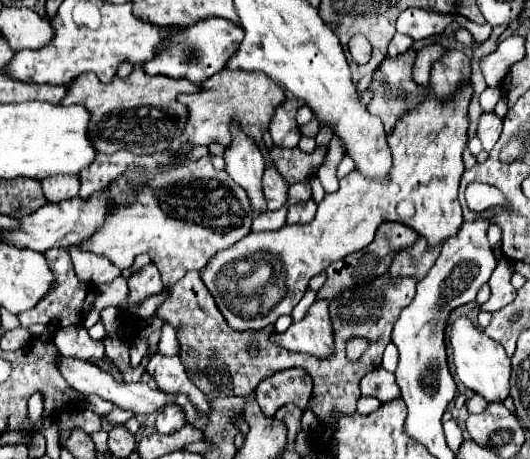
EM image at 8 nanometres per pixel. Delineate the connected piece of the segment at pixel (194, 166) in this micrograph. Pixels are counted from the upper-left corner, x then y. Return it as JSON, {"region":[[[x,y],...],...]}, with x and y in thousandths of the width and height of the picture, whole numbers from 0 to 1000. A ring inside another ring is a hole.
{"region":[[[249,331],[189,336],[170,366],[151,375],[155,405],[151,405],[147,427],[151,431],[170,431],[174,418],[196,414],[230,375],[238,375],[245,366],[257,366],[257,362],[279,375],[283,397],[275,401],[275,410],[268,410],[268,418],[260,418],[238,444],[215,453],[215,462],[204,466],[200,488],[189,501],[181,501],[170,523],[151,532],[158,545],[174,545],[181,553],[204,558],[226,588],[245,584],[260,553],[279,553],[283,566],[298,580],[309,623],[321,627],[351,593],[377,588],[404,549],[438,536],[442,527],[449,527],[453,519],[460,519],[472,505],[479,466],[475,466],[475,449],[472,449],[472,436],[468,436],[460,410],[449,410],[449,401],[442,401],[442,392],[434,392],[434,383],[426,383],[426,375],[404,370],[404,362],[400,362],[392,340],[351,357],[351,353],[328,349],[321,331],[298,331],[291,340],[253,340]]]}

